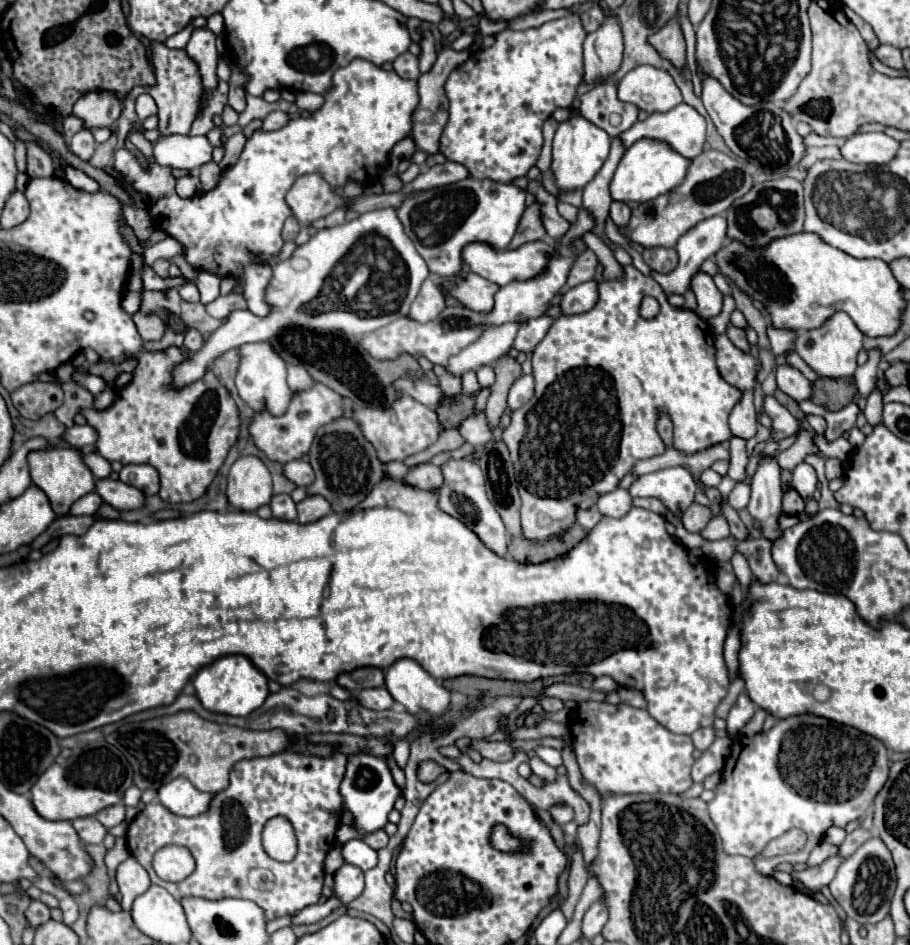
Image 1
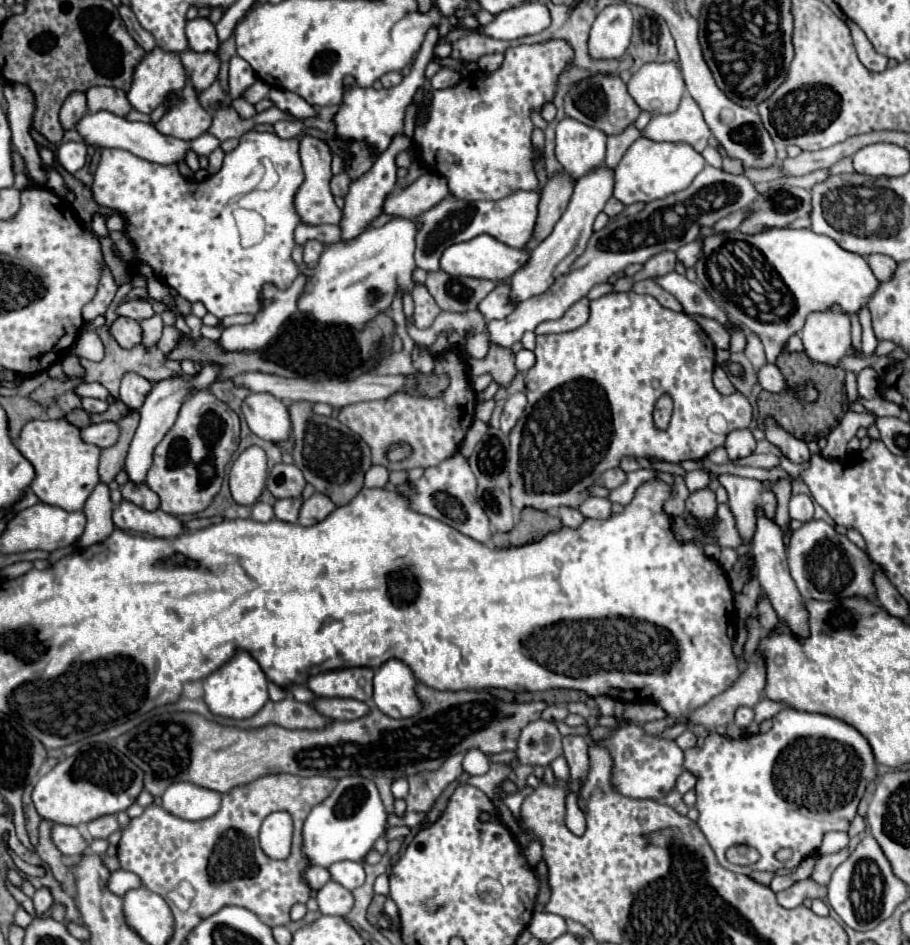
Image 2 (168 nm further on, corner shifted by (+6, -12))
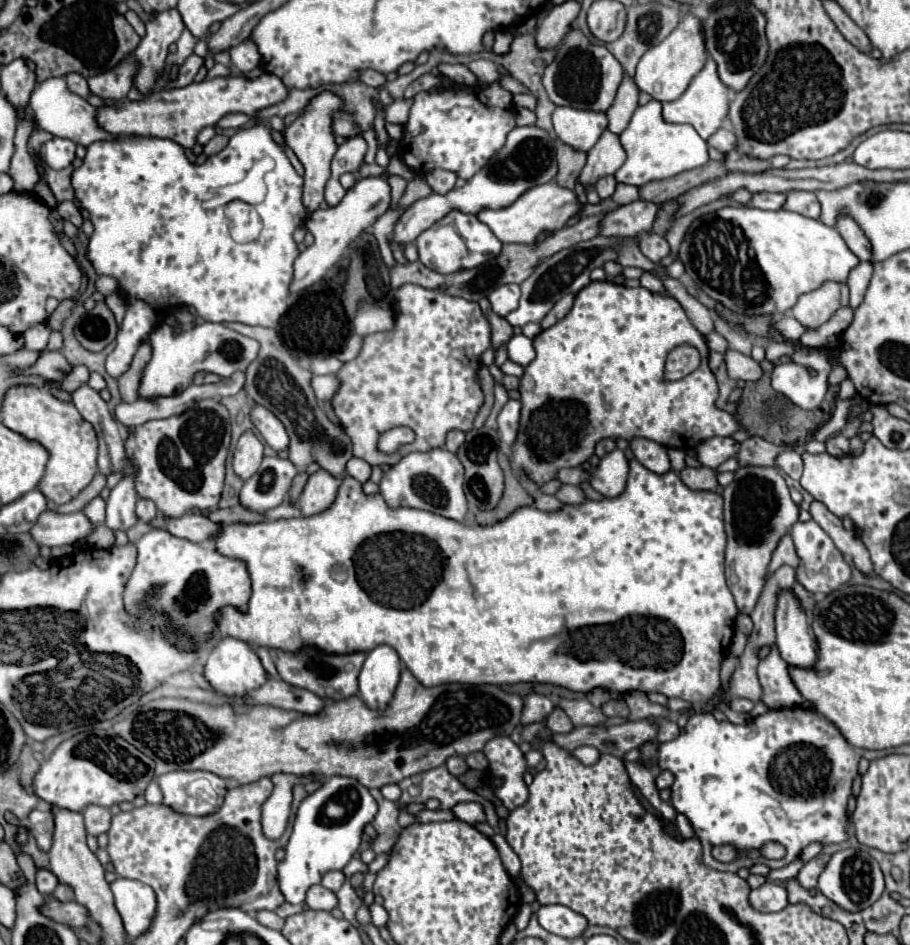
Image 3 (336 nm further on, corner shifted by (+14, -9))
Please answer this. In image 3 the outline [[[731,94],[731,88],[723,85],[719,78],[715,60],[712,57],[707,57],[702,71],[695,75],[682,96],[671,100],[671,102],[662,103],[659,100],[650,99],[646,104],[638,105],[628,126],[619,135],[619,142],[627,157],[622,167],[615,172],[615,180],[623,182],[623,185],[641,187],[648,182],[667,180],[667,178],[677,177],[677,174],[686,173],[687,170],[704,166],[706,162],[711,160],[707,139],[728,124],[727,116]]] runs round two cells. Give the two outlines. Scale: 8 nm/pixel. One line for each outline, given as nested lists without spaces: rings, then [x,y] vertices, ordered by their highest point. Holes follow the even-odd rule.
[[[707,57],[707,62],[702,71],[695,75],[690,85],[686,87],[684,94],[676,98],[676,100],[663,103],[662,115],[664,120],[668,122],[691,124],[696,132],[700,134],[701,138],[707,140],[721,127],[727,126],[731,94],[731,88],[723,85],[722,80],[719,78],[715,60],[712,57]]]
[[[650,99],[646,104],[638,105],[628,126],[619,135],[619,142],[627,157],[622,167],[614,174],[617,182],[641,187],[648,182],[667,180],[667,178],[677,177],[677,174],[686,173],[687,170],[698,169],[711,160],[707,140],[703,140],[691,124],[675,124],[664,120],[662,109],[663,103],[659,100]]]

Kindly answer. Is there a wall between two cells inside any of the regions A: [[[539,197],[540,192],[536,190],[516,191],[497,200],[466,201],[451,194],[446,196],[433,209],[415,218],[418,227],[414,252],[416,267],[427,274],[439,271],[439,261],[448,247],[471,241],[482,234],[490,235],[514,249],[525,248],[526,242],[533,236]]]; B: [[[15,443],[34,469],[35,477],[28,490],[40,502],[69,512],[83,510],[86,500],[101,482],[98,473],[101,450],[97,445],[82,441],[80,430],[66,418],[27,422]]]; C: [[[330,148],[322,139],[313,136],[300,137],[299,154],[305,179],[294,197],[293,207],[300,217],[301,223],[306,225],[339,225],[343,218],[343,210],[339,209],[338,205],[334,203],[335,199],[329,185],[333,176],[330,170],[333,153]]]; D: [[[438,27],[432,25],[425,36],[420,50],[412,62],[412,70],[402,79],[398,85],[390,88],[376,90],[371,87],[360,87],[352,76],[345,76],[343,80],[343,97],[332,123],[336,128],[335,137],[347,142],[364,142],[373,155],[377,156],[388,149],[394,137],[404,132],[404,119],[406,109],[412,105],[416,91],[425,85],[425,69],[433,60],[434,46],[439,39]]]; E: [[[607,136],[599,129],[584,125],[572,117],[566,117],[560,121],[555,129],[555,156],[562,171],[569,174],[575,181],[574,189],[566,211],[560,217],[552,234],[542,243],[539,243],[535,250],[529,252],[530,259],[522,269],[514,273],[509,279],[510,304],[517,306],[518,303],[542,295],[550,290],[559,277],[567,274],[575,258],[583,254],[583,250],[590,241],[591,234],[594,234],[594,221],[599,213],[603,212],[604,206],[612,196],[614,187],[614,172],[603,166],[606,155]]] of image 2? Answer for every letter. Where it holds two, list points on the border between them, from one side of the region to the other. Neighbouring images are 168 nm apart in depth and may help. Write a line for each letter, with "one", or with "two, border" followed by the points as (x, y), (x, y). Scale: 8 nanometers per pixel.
A: one
B: one
C: one
D: one
E: two, border (602, 166), (600, 165), (587, 172), (575, 181)

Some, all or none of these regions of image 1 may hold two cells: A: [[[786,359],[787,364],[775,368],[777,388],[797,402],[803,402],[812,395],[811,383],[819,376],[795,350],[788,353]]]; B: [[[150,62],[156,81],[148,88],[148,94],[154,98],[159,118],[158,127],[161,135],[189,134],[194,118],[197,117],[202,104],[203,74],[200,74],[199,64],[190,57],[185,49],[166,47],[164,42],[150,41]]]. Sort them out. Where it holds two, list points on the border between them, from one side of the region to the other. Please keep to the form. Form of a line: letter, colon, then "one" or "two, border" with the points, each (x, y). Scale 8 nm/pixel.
A: two, border (787, 364), (797, 368), (811, 382)
B: one

